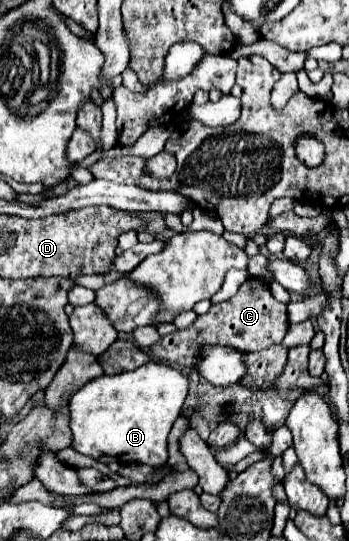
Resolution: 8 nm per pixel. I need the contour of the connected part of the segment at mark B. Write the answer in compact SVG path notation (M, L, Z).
M149 361L143 367L119 375L103 375L79 389L71 403L73 449L101 463L143 463L161 467L167 463L167 435L181 413L189 391L187 377L165 363Z

